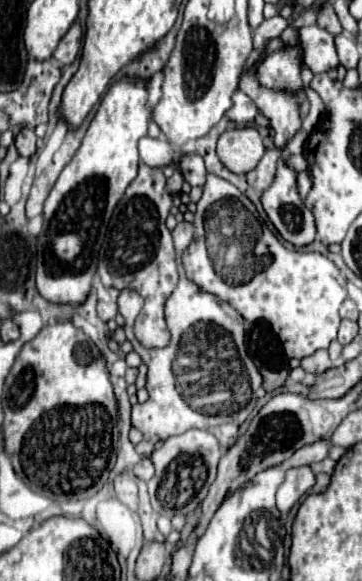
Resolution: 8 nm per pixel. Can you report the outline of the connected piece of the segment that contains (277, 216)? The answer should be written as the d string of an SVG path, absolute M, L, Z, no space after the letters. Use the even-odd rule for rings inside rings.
M279 159L279 167L277 167L277 175L275 181L271 183L271 187L261 195L261 205L267 213L267 217L271 219L271 223L275 225L275 229L279 231L279 235L295 245L295 247L305 247L309 243L315 241L315 219L313 213L303 205L303 199L297 193L297 185L295 185L297 173L293 169L289 169L283 159Z

